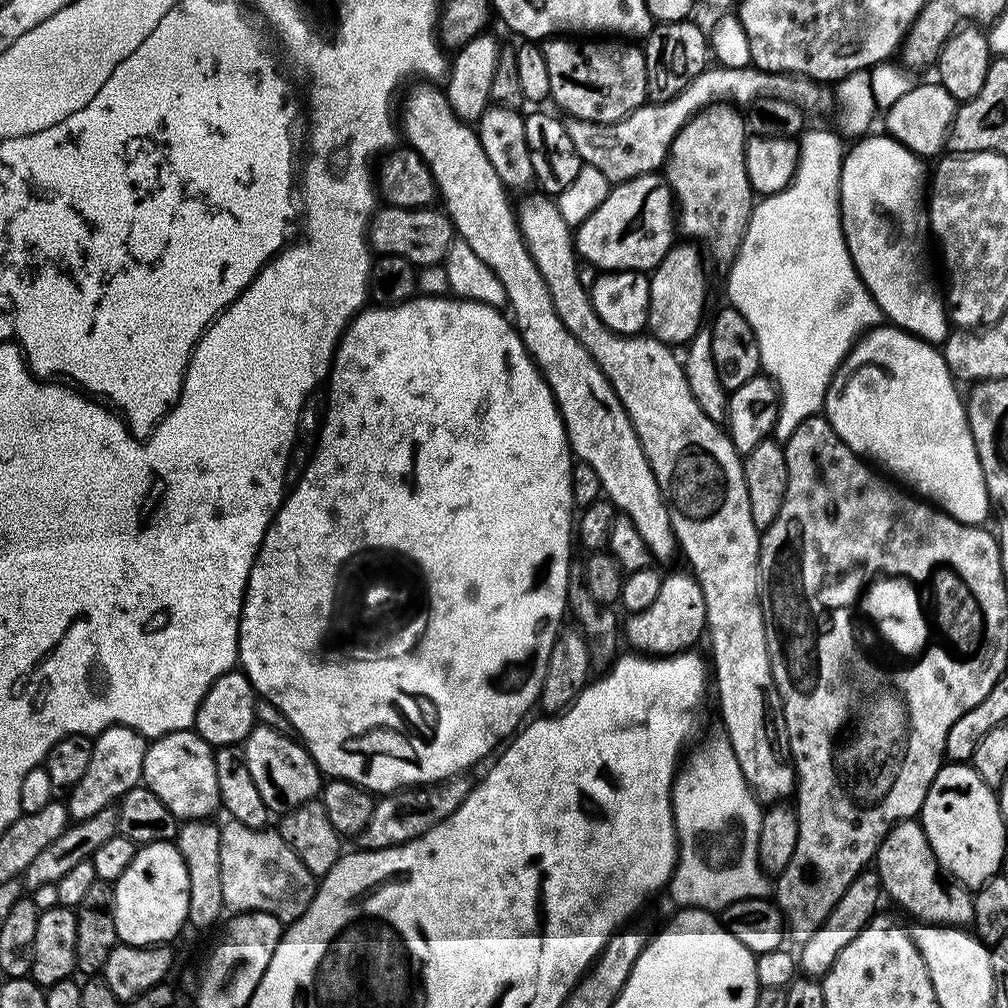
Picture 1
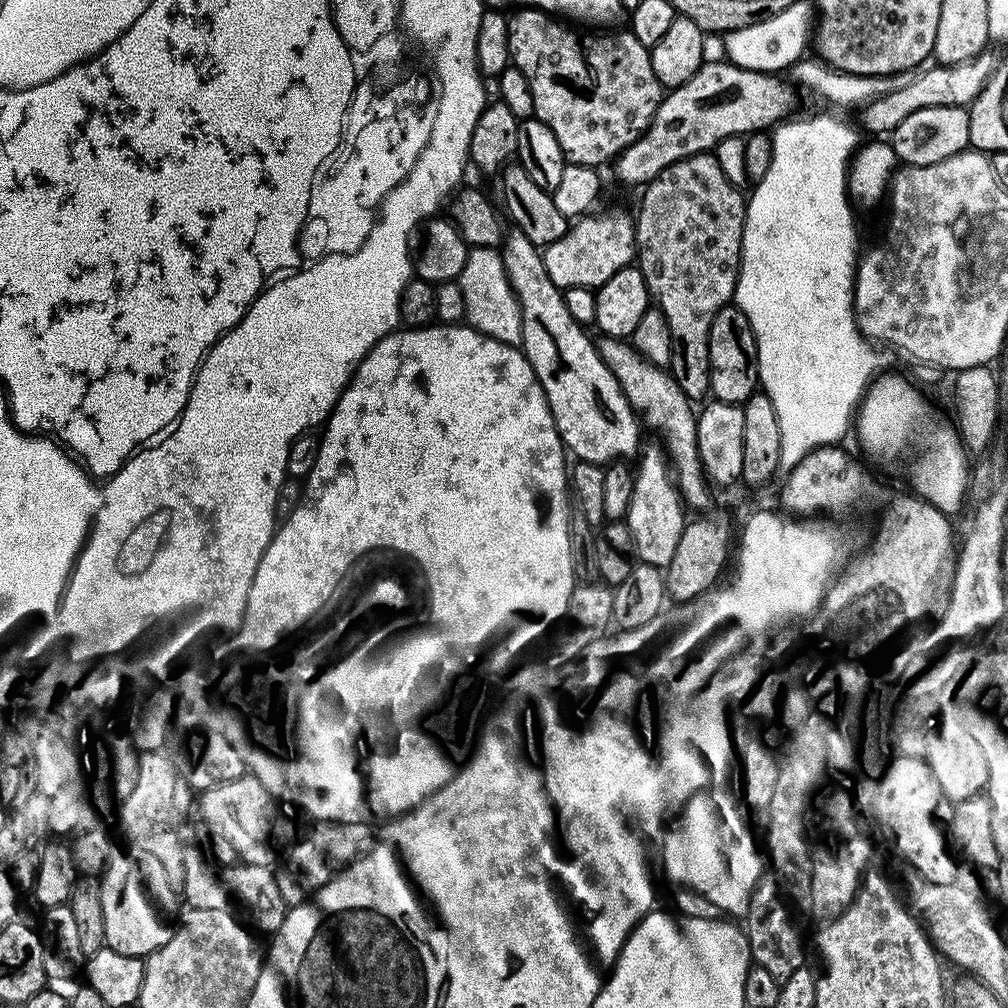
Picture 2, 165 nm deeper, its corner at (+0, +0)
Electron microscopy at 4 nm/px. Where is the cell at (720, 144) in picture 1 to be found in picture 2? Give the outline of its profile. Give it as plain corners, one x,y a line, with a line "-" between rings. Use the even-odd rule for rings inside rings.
700,152
696,156
688,156
684,160
674,162
670,166
666,166
666,170
659,172
656,179
643,189
644,197
640,200
640,213
637,211
634,216
638,245
638,267
646,278
649,297
654,301
655,307
659,308
660,313
666,318
666,326
670,326
670,338
672,339
670,375
676,379
676,385
680,387
680,391
692,402
697,402
696,400
700,399
700,401
703,401
705,399
703,396
707,397
709,395
708,335
710,334
710,326
714,322
716,315
735,297
736,279
740,277
740,247
744,237
744,213
746,211
746,196
745,193
742,194
740,191
741,189
737,185
728,181
722,166
716,161
715,155

